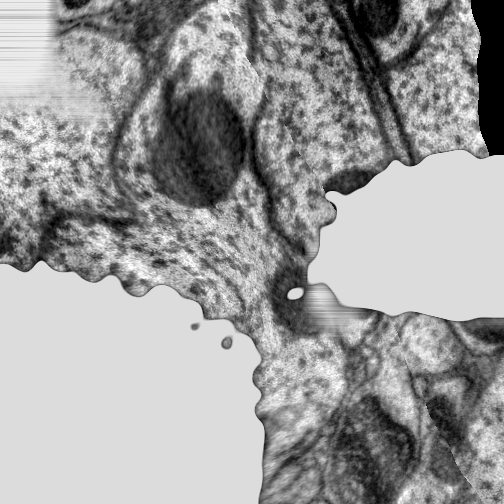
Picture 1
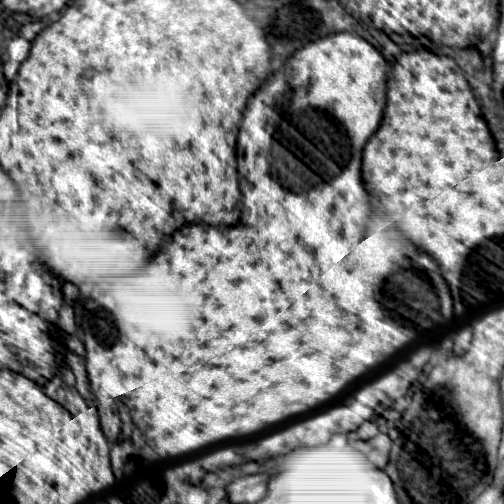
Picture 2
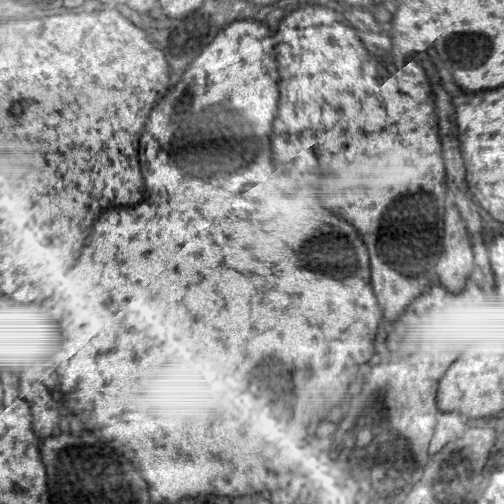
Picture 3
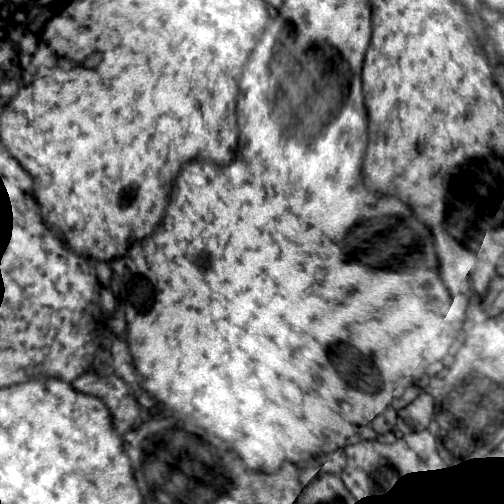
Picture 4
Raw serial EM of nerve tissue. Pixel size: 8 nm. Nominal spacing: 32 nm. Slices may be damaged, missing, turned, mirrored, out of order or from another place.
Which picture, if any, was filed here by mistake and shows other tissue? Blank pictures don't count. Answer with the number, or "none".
none

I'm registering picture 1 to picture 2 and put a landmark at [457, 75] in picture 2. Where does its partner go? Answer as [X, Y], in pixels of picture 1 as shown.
[320, 1]

